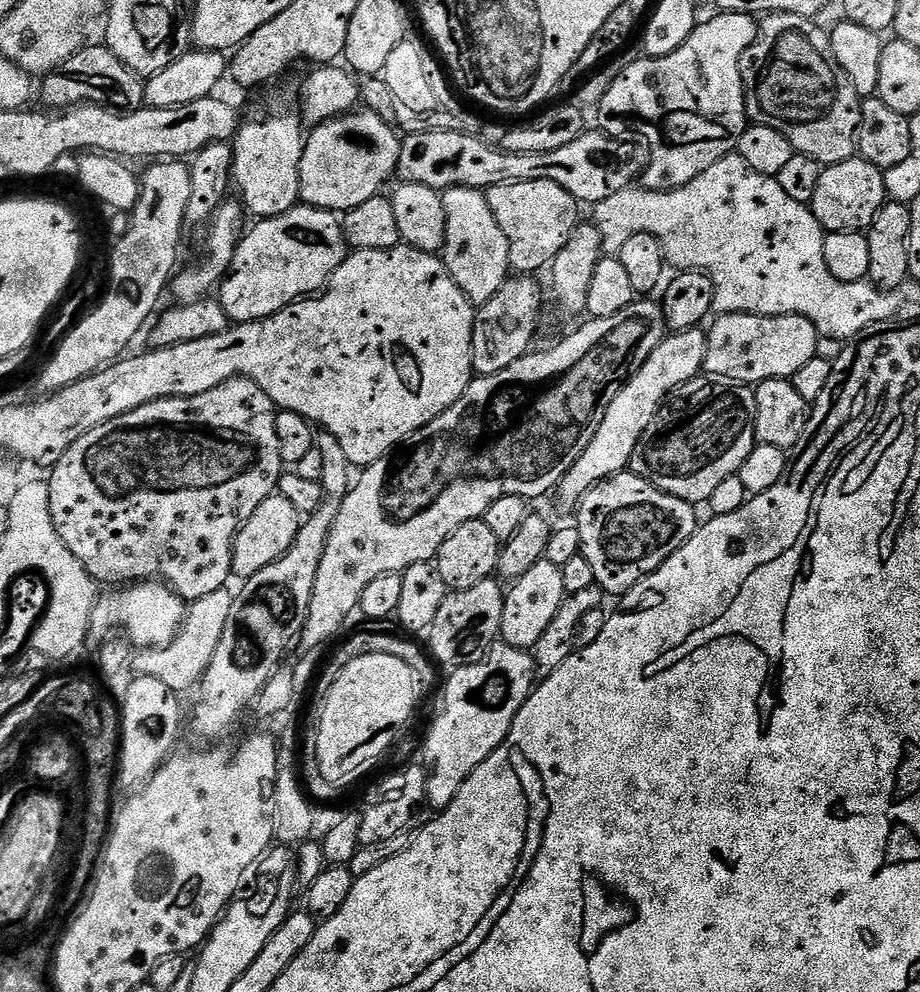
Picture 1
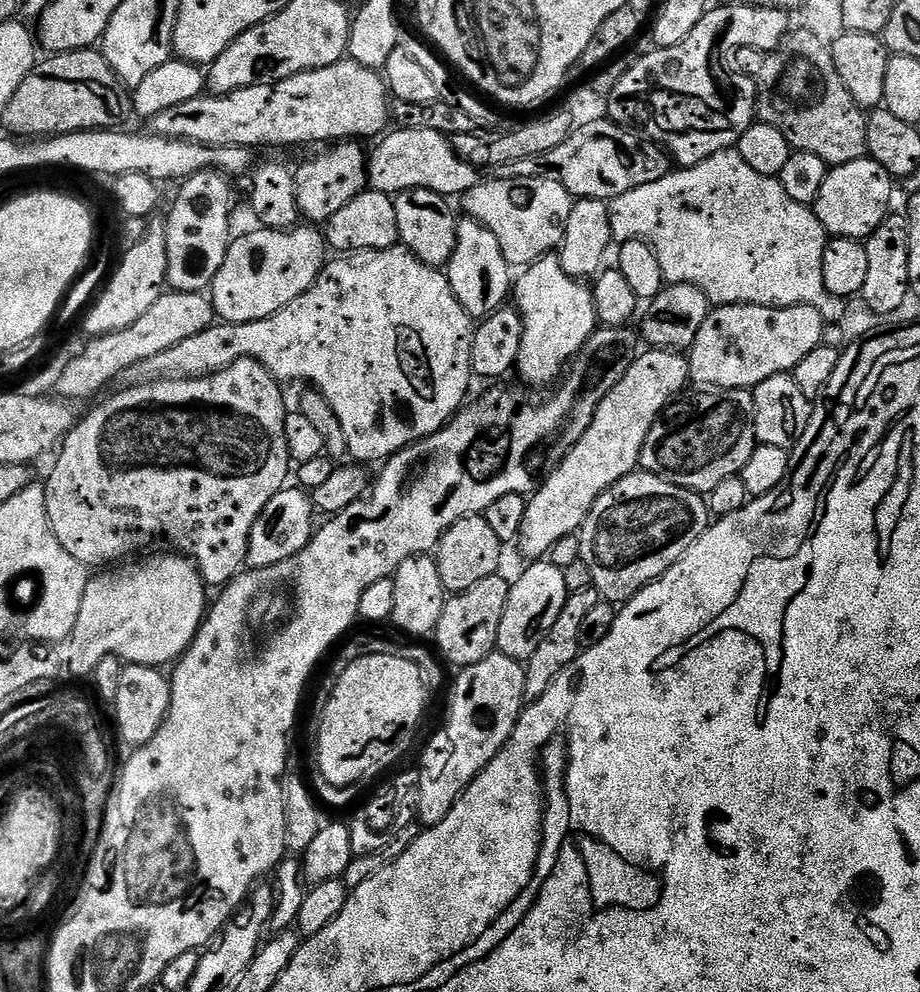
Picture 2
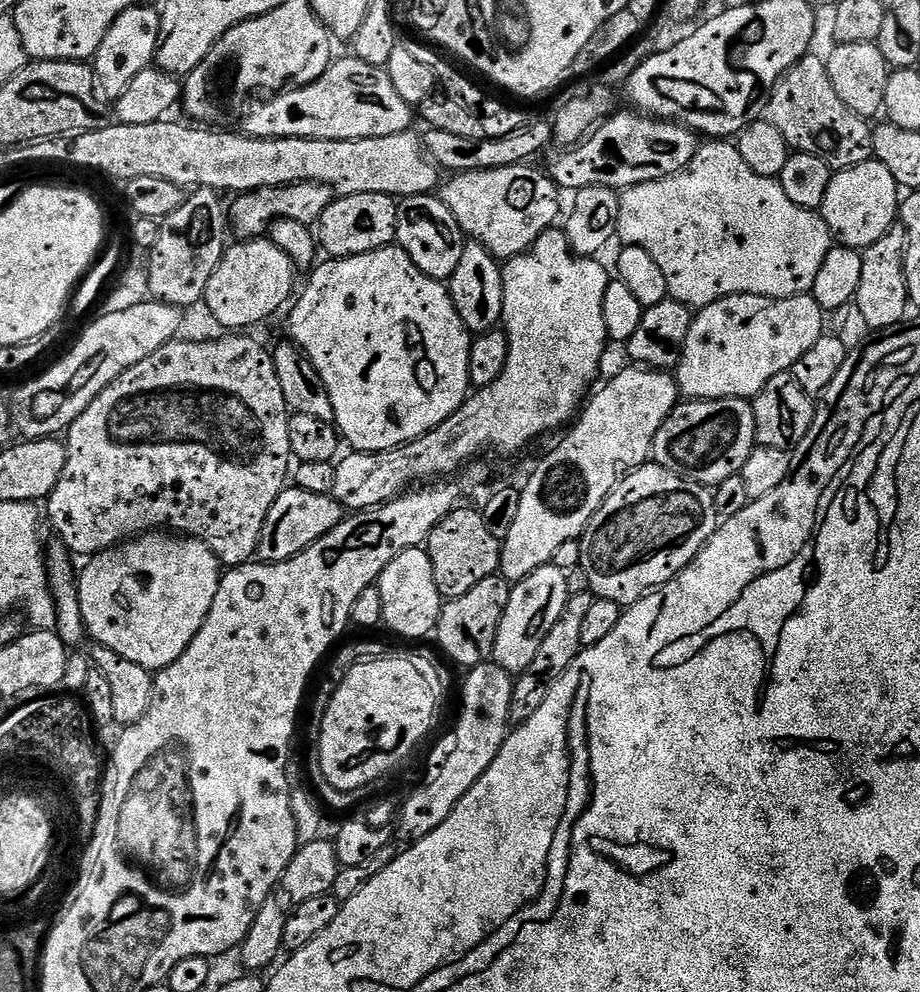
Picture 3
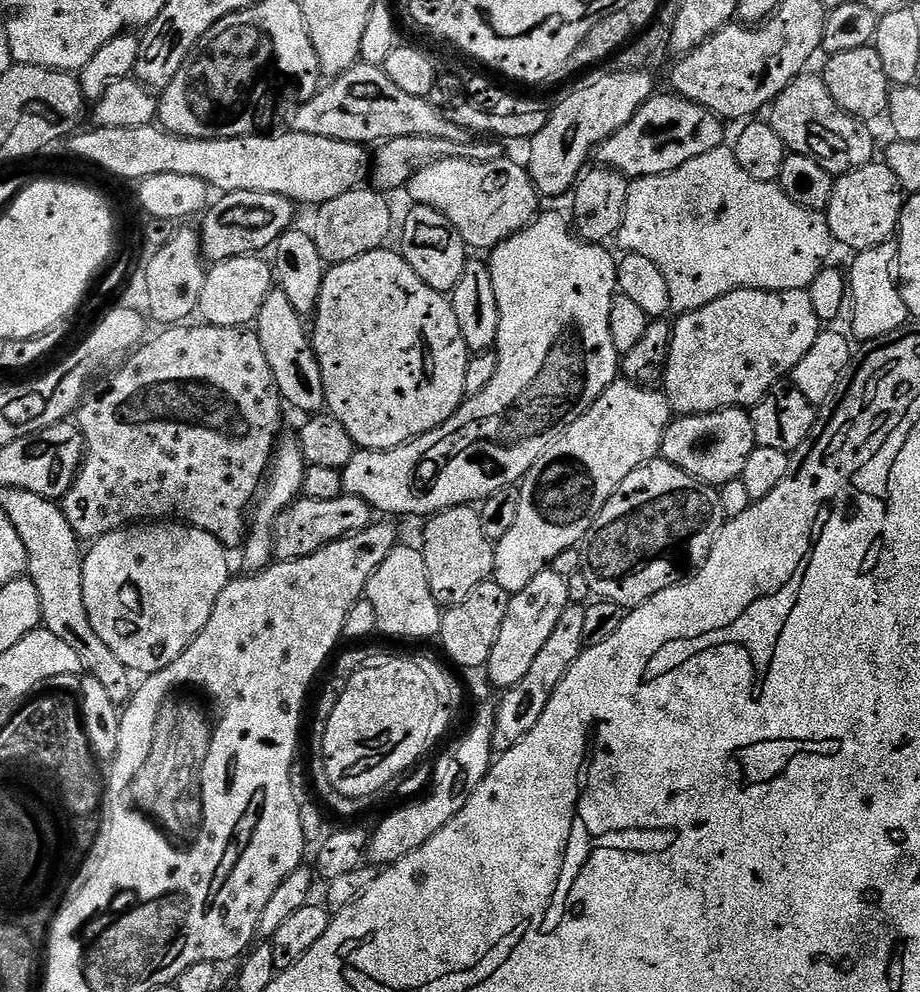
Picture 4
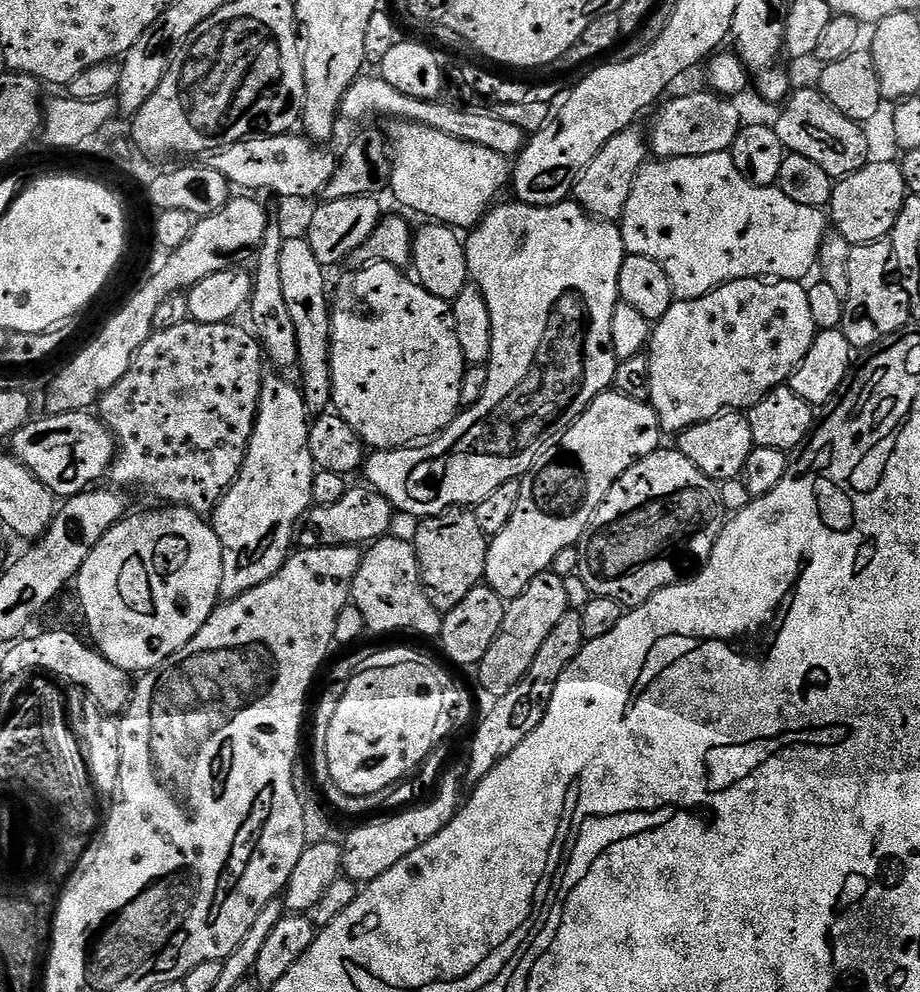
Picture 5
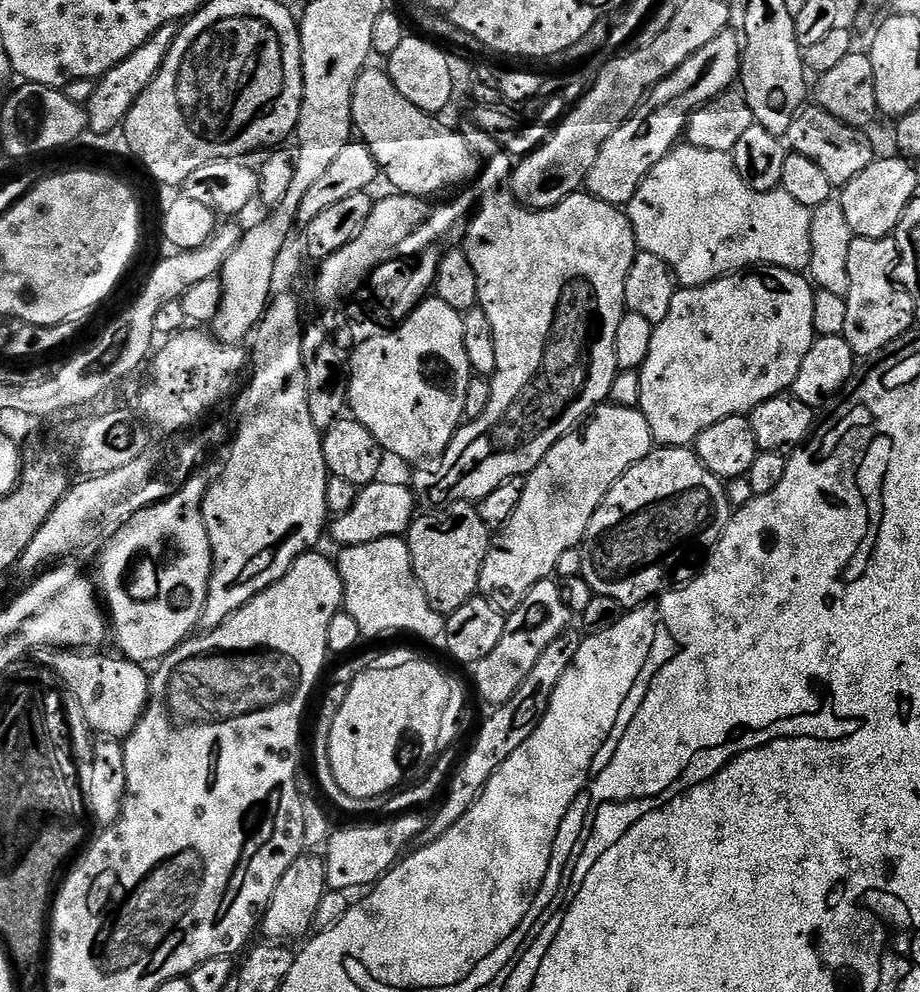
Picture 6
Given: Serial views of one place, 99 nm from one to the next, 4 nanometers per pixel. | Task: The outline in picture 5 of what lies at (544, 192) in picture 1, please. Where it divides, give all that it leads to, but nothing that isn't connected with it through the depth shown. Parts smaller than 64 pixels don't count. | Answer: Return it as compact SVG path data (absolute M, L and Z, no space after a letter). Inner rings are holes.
M393 120L387 126L386 139L392 154L390 192L396 195L396 200L402 207L409 208L420 216L428 216L424 218L429 221L457 230L471 230L488 215L490 205L497 199L495 196L504 187L509 187L509 157L494 154L494 150L486 150L486 146L474 146L474 142L450 138L450 134L442 134L442 130L412 124L409 120Z

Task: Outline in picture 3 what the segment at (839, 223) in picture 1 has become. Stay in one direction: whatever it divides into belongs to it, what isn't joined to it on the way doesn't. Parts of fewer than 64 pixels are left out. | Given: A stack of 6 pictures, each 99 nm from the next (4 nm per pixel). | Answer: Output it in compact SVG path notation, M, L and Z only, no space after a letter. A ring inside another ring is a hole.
M873 158L858 166L833 171L818 214L832 231L837 245L863 250L874 246L874 242L878 242L878 238L885 236L897 223L901 203L902 189L894 182L890 170Z

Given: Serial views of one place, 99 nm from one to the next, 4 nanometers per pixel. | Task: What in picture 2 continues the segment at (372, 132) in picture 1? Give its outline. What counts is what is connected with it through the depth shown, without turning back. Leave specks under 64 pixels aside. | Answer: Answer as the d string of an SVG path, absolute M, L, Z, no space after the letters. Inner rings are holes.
M337 143L329 147L332 148L329 152L320 152L313 160L308 160L301 168L295 169L298 206L301 217L305 221L316 226L323 225L330 218L334 218L334 214L338 214L338 210L342 210L346 202L350 202L359 192L369 187L368 162L370 156L366 148L364 152L360 144L363 143Z

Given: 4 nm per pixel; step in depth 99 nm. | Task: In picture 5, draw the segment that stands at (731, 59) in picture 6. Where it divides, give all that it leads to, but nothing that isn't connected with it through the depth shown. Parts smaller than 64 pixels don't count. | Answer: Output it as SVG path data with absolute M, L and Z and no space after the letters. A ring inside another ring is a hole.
M633 126L622 130L614 138L610 138L606 146L602 146L594 162L590 162L590 166L582 174L582 178L576 184L575 203L586 209L597 220L619 221L630 198L630 190L634 190L634 182L649 156L650 144L646 139L645 129L643 132L640 126Z

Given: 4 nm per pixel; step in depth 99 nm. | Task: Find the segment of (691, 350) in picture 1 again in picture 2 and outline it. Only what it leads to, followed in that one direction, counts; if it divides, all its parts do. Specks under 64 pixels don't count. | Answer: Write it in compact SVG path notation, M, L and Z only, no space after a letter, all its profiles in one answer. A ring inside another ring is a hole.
M661 348L644 350L637 355L630 370L626 370L622 382L618 382L618 386L614 386L614 390L610 390L610 394L602 398L602 406L598 406L598 414L594 414L594 422L590 422L590 430L582 434L582 438L573 446L570 454L566 454L566 458L562 458L560 465L550 475L545 476L543 484L531 493L518 541L518 549L520 548L522 555L529 556L527 558L529 561L539 561L551 553L554 542L558 542L558 538L575 536L579 533L589 510L594 506L594 502L598 502L603 492L617 484L624 476L637 471L646 434L650 434L660 413L681 395L679 392L687 384L690 384L687 355L667 352Z

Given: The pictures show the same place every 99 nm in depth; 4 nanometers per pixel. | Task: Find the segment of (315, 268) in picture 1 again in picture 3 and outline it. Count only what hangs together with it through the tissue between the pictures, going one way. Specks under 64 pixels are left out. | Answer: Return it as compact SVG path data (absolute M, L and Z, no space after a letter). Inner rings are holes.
M244 238L236 243L240 244L234 245L233 248L231 245L225 251L222 262L218 262L218 270L214 270L214 278L210 278L206 286L203 303L208 304L209 314L224 327L221 329L252 330L255 324L270 319L284 303L287 305L293 299L298 270L293 266L289 256L278 246L274 246L271 238Z

